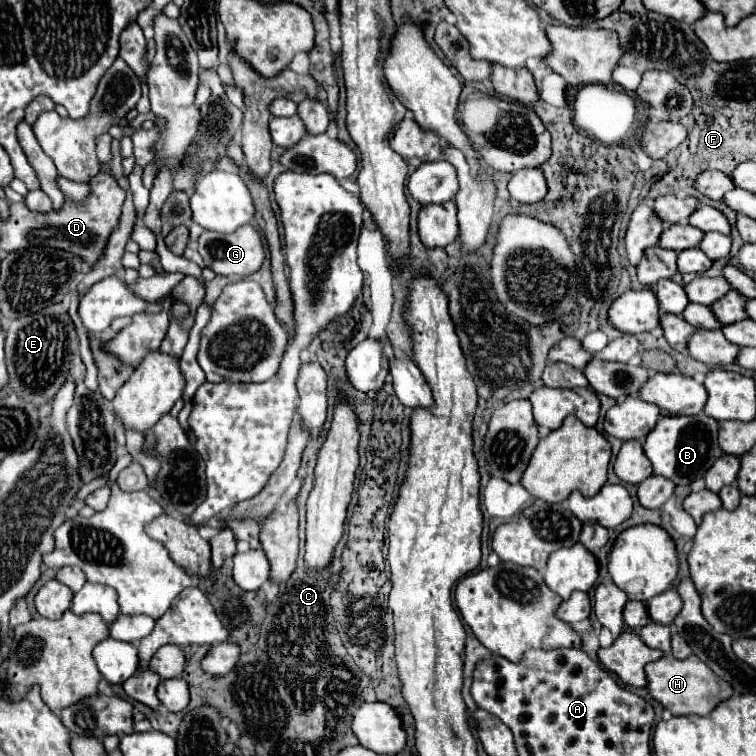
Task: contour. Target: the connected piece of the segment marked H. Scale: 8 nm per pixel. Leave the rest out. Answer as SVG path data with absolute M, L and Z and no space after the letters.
M665 654L661 660L651 662L645 666L647 672L647 690L651 696L661 702L667 710L671 710L675 716L687 716L687 714L699 714L699 716L709 716L715 706L719 706L723 700L731 698L733 688L719 676L715 676L707 664L703 664L695 654L677 660L671 654Z

